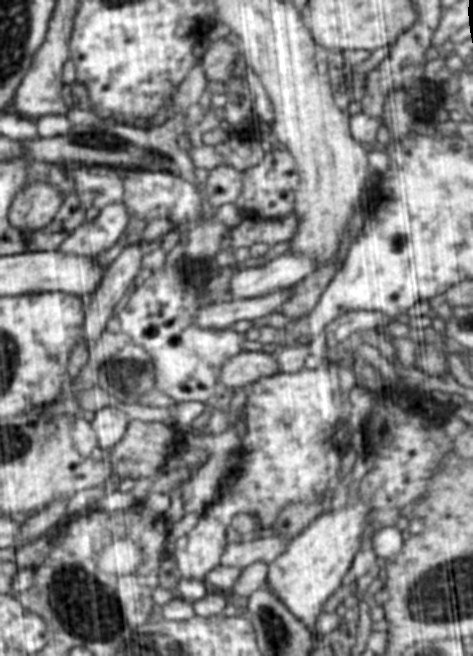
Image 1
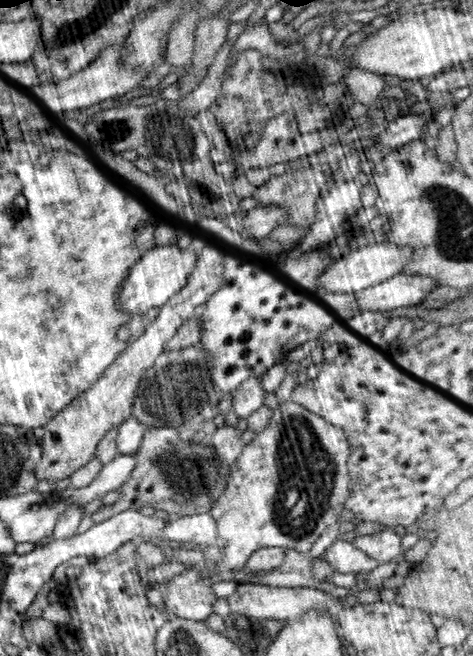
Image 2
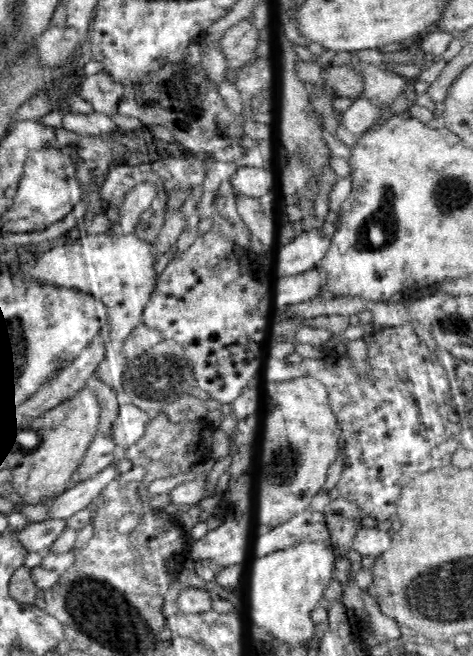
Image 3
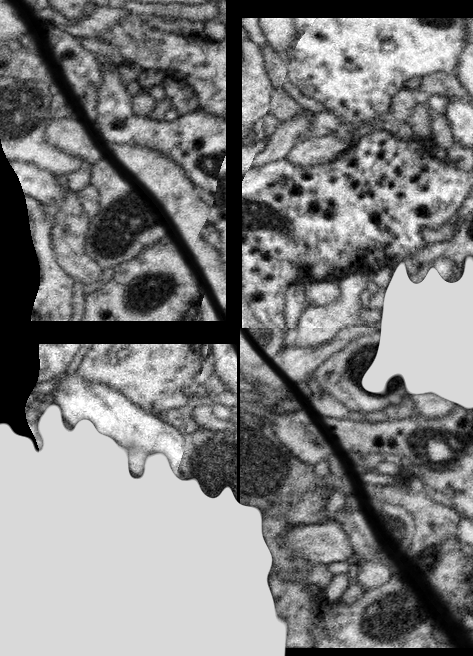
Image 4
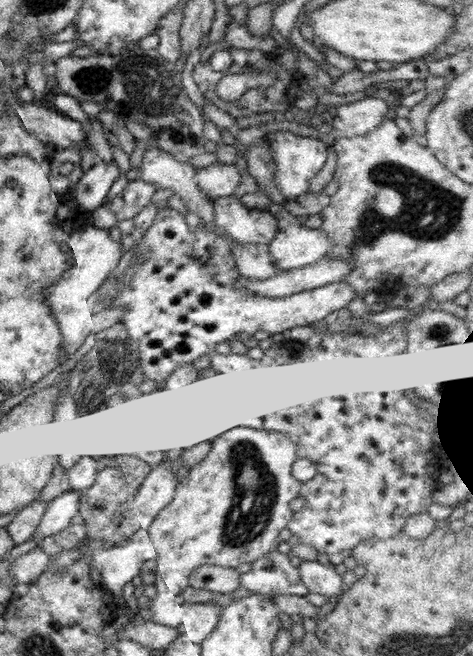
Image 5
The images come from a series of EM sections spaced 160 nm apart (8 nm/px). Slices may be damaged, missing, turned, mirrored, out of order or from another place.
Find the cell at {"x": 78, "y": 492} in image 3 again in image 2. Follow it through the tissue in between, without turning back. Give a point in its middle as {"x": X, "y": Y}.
{"x": 112, "y": 477}

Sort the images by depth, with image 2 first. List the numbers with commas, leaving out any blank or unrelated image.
2, 5, 3, 1, 4

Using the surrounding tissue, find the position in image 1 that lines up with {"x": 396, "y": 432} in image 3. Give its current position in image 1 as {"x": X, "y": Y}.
{"x": 404, "y": 432}

